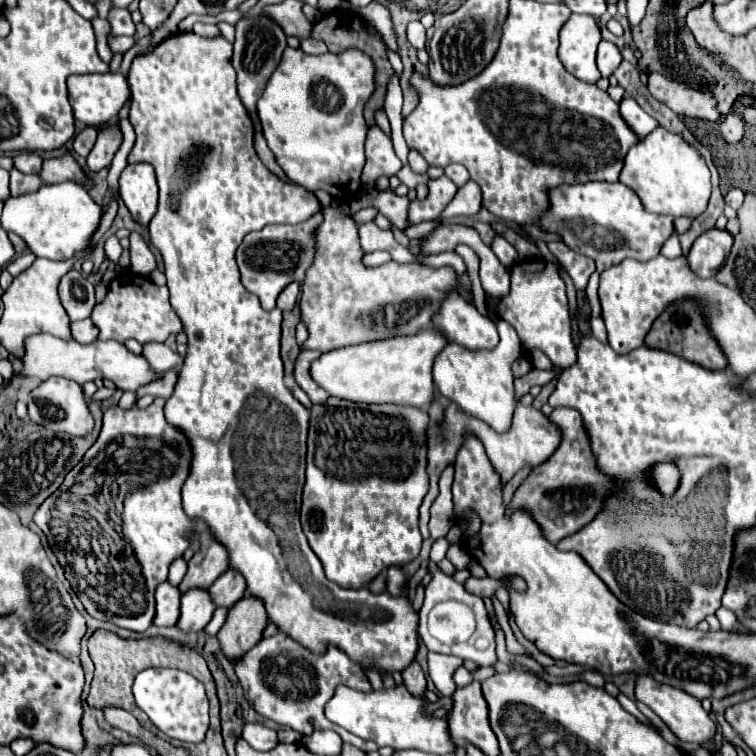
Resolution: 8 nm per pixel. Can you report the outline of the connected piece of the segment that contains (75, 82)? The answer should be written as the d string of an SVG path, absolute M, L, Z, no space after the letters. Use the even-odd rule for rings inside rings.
M120 72L70 76L68 92L76 120L86 126L114 122L130 98L130 86Z

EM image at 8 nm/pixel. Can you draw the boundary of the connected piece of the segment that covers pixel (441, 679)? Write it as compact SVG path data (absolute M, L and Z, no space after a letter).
M428 652L428 676L432 678L432 682L436 684L436 688L442 696L450 696L456 690L452 674L460 664L462 664L462 660L456 656Z

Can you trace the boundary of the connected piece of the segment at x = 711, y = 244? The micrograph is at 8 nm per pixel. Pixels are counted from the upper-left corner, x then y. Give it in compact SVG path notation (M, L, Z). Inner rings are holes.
M712 228L712 230L704 232L688 254L690 268L700 278L712 278L724 264L728 252L732 248L732 242L734 242L734 238L728 230Z

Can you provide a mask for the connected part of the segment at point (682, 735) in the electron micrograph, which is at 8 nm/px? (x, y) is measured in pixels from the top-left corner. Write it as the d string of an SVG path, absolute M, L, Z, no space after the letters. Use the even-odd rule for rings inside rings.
M648 674L636 676L636 700L644 702L650 710L654 710L666 722L666 726L684 742L696 742L696 744L702 746L708 740L712 740L714 734L716 734L716 724L712 722L710 714L702 708L698 698L686 694L684 690L672 688L668 684L660 684Z

